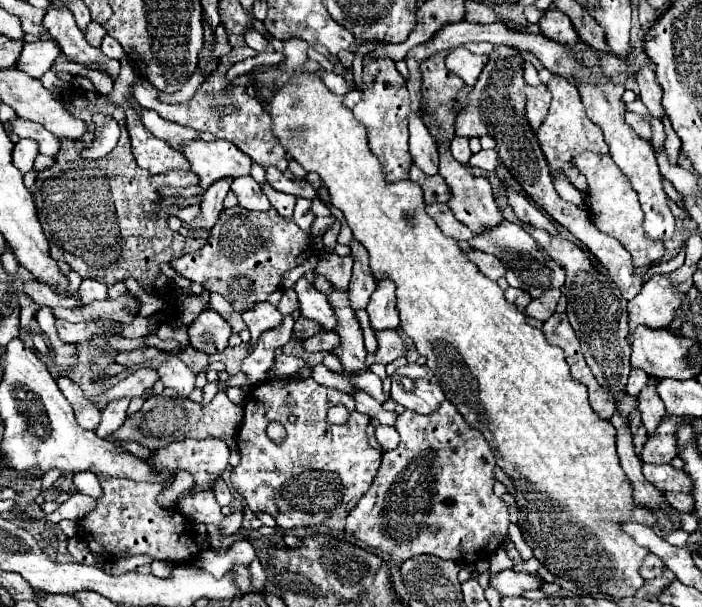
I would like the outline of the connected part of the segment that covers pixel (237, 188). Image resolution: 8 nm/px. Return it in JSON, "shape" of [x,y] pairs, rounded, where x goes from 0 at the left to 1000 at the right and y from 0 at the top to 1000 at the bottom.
{"shape":[[[339,292],[330,298],[330,315],[336,318],[342,338],[356,348],[382,348],[385,331],[373,318],[370,305],[359,292]]]}

